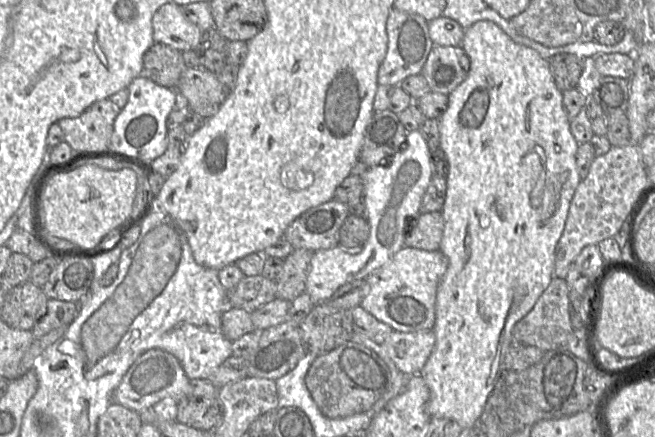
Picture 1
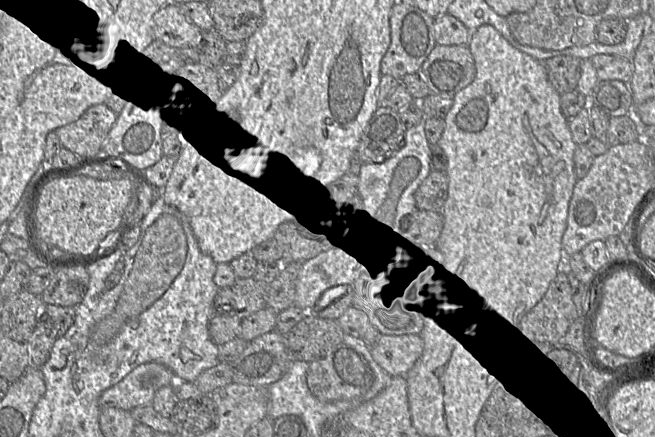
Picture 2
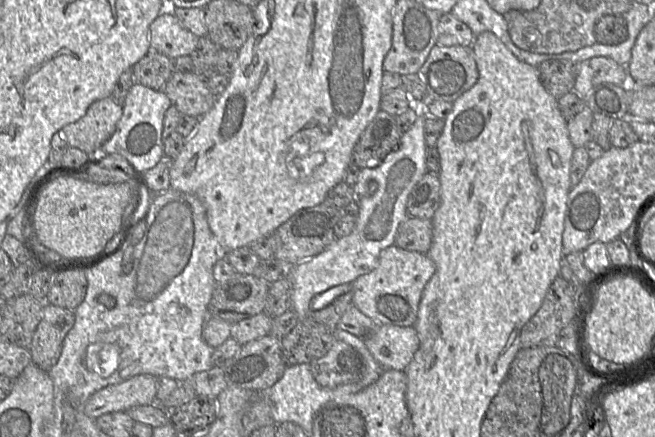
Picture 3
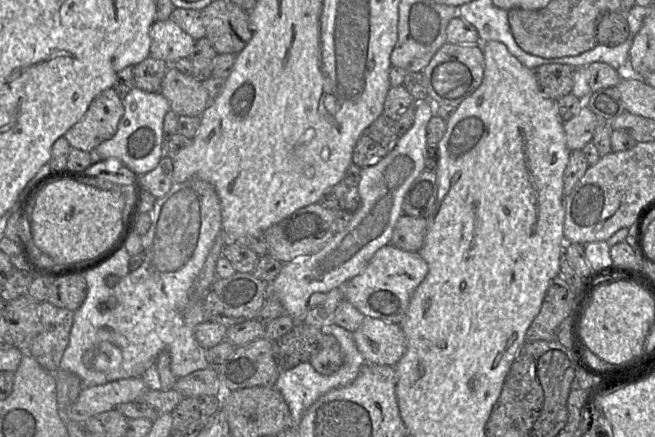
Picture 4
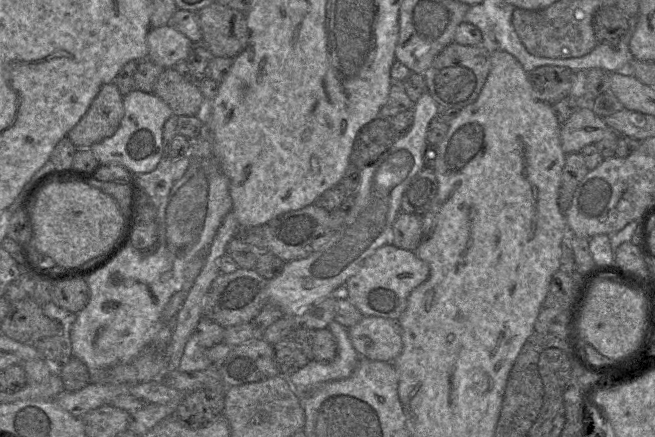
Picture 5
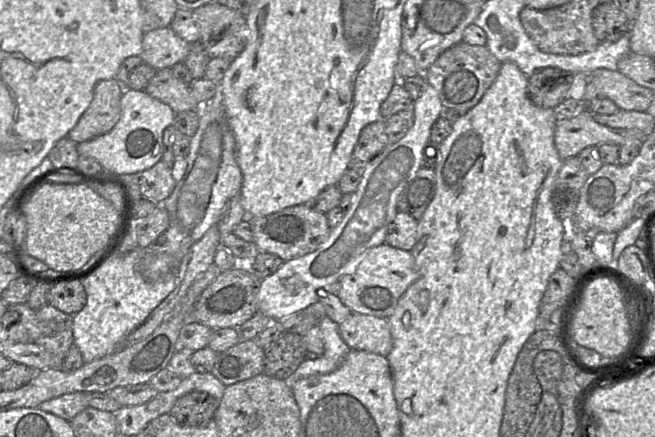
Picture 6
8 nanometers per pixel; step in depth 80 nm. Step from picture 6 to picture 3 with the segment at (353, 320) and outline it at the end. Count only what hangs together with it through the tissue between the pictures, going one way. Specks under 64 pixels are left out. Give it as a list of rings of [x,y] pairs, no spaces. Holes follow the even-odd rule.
[[[376,324],[365,337],[365,345],[384,369],[404,371],[419,347],[413,326]]]

